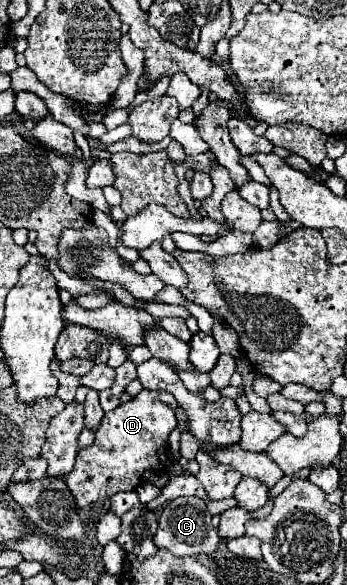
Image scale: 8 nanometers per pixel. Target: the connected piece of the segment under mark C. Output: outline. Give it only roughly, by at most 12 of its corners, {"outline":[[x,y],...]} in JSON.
{"outline":[[170,500],[154,536],[174,556],[212,554],[220,542],[204,500]]}

